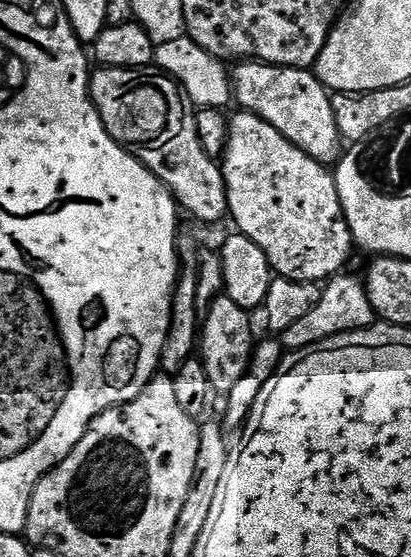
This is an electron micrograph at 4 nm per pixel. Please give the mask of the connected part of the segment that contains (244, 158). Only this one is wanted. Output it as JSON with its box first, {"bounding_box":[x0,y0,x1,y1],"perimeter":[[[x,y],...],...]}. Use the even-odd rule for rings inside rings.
{"bounding_box":[220,111,352,283],"perimeter":[[[238,111],[234,118],[229,118],[225,134],[226,143],[220,158],[220,168],[222,170],[222,179],[226,184],[228,217],[231,222],[234,220],[238,224],[235,225],[237,232],[248,235],[248,239],[252,239],[252,243],[257,243],[264,250],[264,255],[268,255],[268,263],[274,268],[277,276],[287,277],[293,281],[322,283],[341,274],[347,268],[345,265],[346,260],[350,257],[350,249],[352,250],[352,238],[348,223],[342,215],[342,204],[340,203],[340,195],[336,191],[333,172],[327,166],[321,165],[316,159],[312,159],[304,151],[300,151],[300,147],[296,147],[288,139],[284,139],[284,135],[280,135],[280,131],[276,131],[276,127],[272,127],[272,123],[260,119],[255,113]]]}

